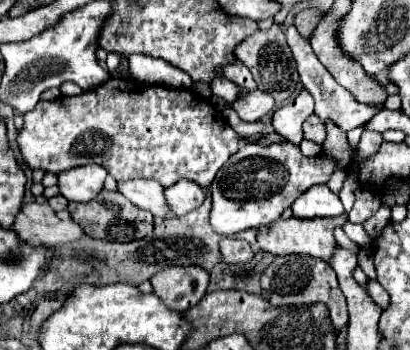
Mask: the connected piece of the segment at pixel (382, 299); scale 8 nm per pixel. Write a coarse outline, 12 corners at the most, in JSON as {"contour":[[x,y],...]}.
{"contour":[[368,281],[368,293],[380,307],[388,305],[388,293],[378,281]]}

